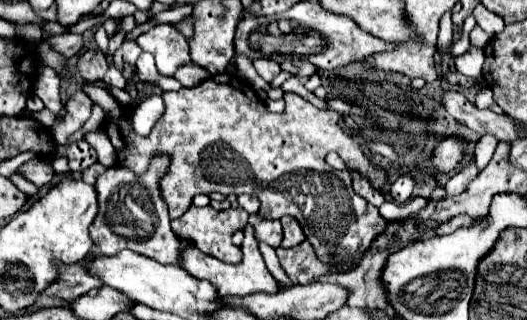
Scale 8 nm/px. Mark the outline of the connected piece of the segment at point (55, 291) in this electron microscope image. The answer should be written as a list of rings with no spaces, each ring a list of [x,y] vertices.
[[[59,263],[59,279],[51,283],[51,287],[43,291],[43,295],[59,299],[75,299],[77,295],[83,295],[101,285],[103,283],[91,277],[83,267],[79,267],[79,263],[73,263],[71,267],[63,267],[63,263]]]

